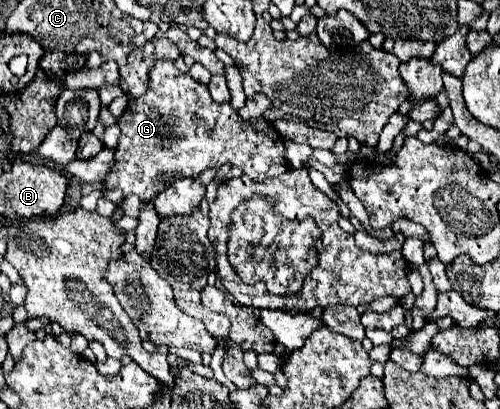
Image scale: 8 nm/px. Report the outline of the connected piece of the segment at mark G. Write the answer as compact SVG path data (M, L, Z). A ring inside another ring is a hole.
M156 61L150 69L148 91L142 97L128 101L126 111L118 117L118 125L122 133L114 151L116 163L104 179L104 185L106 189L122 189L124 195L138 195L140 201L150 201L180 177L198 177L204 169L222 167L224 163L248 169L248 177L254 181L264 181L288 171L284 141L268 121L262 117L256 121L244 121L230 103L214 103L208 87L194 81L188 73L180 73L172 61Z

